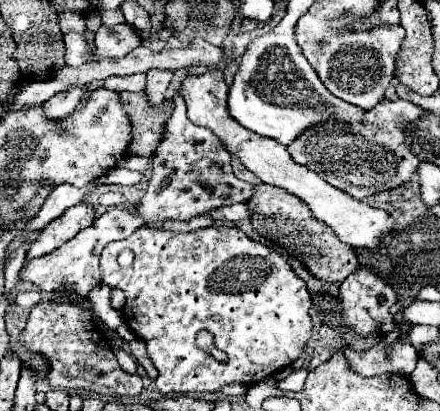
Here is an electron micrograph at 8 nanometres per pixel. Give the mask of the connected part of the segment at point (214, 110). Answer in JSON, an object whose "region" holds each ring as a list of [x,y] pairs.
{"region":[[[207,71],[201,77],[185,77],[183,85],[181,85],[181,95],[185,97],[187,103],[187,117],[201,127],[211,129],[227,147],[229,153],[237,155],[239,161],[253,171],[263,183],[285,189],[287,193],[293,193],[295,197],[299,197],[303,203],[307,203],[307,207],[311,209],[311,215],[319,221],[323,221],[327,227],[331,227],[335,231],[335,235],[351,245],[351,247],[377,247],[381,243],[381,239],[393,231],[393,217],[387,215],[383,209],[373,209],[369,205],[365,205],[363,201],[357,201],[353,197],[349,197],[347,193],[331,187],[329,183],[325,183],[317,173],[309,171],[303,165],[297,165],[291,155],[287,153],[285,145],[267,139],[267,137],[259,137],[255,133],[251,133],[249,129],[245,129],[243,125],[239,125],[235,119],[229,117],[227,113],[227,83],[223,79],[221,71]]]}

